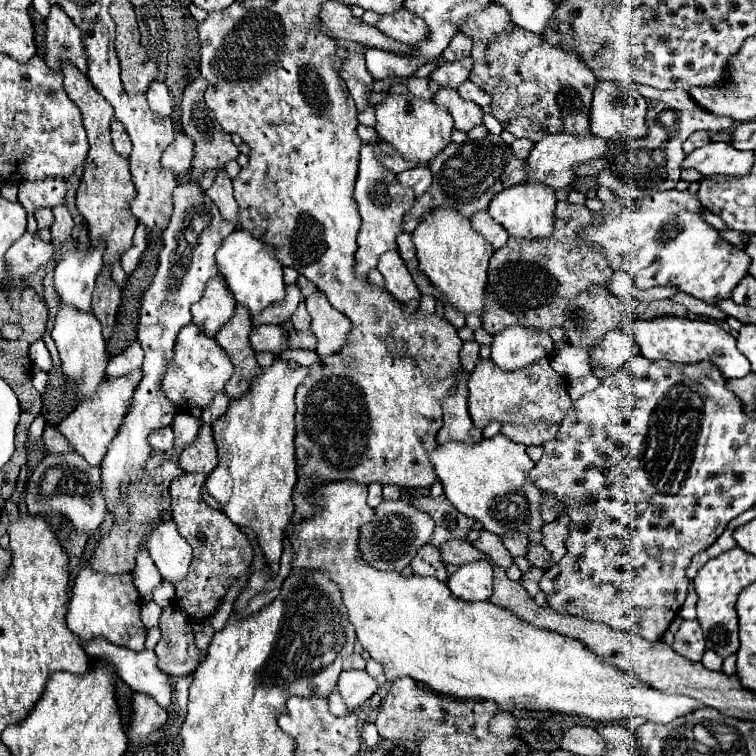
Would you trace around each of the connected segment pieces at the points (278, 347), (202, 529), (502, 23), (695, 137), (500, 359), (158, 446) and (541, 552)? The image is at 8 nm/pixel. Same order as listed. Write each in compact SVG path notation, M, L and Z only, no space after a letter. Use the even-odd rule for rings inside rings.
M254 326L250 346L254 352L272 352L278 356L288 348L288 336L280 326Z
M182 474L170 484L172 518L178 526L178 532L194 548L188 576L176 584L176 606L184 610L192 622L206 620L218 610L228 588L250 570L254 556L246 534L242 534L242 530L232 524L224 512L210 508L202 500L204 482L206 478L202 474Z
M492 4L486 10L466 18L466 22L460 26L460 30L472 38L472 42L492 42L496 36L506 34L514 28L512 18L508 16L508 10L500 4Z
M694 132L694 134L690 134L688 136L688 140L684 142L684 152L686 154L690 154L694 148L700 148L700 146L704 146L704 144L708 144L710 142L710 136L708 136L708 132Z
M510 326L494 336L490 360L506 372L520 370L544 356L550 356L554 342L548 332L536 332L532 328Z
M170 426L160 428L160 430L156 430L156 432L152 432L148 436L148 442L156 452L168 452L172 448L172 444L174 444L174 432L172 432Z
M528 544L528 554L526 554L526 558L530 560L532 566L546 568L548 562L550 562L550 552L548 552L542 544Z

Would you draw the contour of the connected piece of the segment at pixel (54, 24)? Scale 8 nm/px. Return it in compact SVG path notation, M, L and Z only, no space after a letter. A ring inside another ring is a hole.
M56 4L46 18L46 64L60 70L64 62L72 62L78 70L86 70L86 52L80 30Z

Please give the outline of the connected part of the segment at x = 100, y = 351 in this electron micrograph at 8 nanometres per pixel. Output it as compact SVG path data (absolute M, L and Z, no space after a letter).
M60 304L58 306L58 316L56 316L54 328L52 328L52 338L54 338L58 354L60 354L62 376L70 384L76 386L74 388L76 390L76 398L78 400L92 398L96 394L98 384L106 378L104 368L106 368L106 362L108 362L108 354L106 354L100 322L96 320L96 316L92 312L80 312L76 308Z

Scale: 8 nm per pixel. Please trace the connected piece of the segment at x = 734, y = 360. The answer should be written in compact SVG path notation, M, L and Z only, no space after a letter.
M664 316L664 318L654 318L654 320L634 320L628 326L624 326L624 330L632 338L636 338L636 342L642 348L642 356L652 362L654 360L670 360L670 362L678 362L678 364L698 364L698 362L708 360L720 368L720 372L726 380L744 378L750 374L748 360L738 352L734 336L724 332L716 322Z

